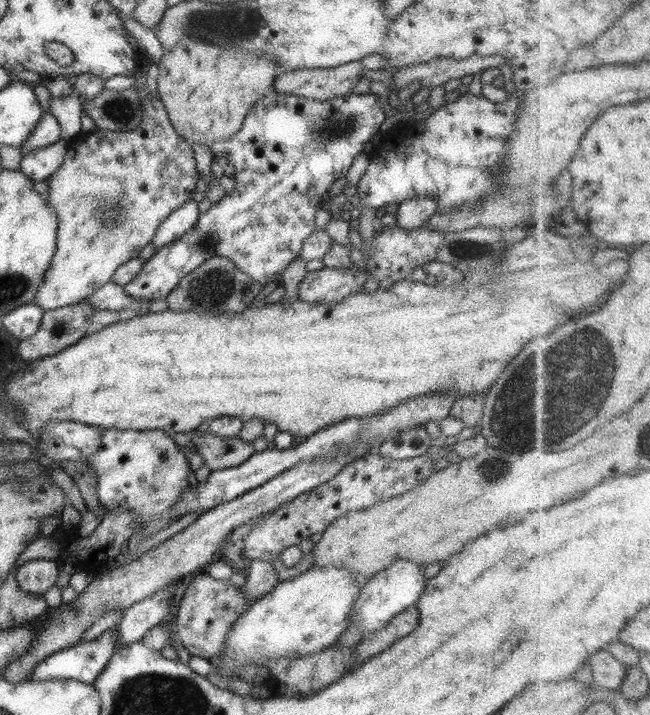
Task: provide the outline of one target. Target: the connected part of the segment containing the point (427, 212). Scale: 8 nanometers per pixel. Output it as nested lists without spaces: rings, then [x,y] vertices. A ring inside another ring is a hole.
[[[417,196],[399,203],[396,213],[398,227],[404,230],[419,229],[437,213],[437,200],[433,196]]]

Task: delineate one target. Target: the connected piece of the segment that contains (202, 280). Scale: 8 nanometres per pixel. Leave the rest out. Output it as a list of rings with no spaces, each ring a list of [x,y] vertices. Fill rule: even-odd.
[[[216,256],[184,276],[165,300],[168,301],[168,311],[172,312],[194,311],[198,314],[210,315],[240,314],[253,306],[252,301],[262,292],[263,287],[260,282],[256,282],[248,274],[236,269],[236,265],[230,259]]]

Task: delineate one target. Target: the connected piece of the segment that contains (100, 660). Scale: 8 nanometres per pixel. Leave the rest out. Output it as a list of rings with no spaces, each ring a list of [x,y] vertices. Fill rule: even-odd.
[[[112,627],[91,641],[82,640],[72,647],[47,656],[44,660],[35,664],[35,668],[31,670],[26,680],[54,680],[55,678],[65,678],[66,680],[77,680],[84,684],[93,684],[104,668],[106,668],[108,661],[111,660],[114,653],[120,647],[121,644],[117,637],[117,630],[115,627]]]

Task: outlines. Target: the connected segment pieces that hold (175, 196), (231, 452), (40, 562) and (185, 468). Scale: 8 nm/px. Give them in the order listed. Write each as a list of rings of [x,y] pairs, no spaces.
[[[140,57],[133,74],[135,91],[143,108],[140,124],[130,132],[97,130],[87,133],[81,130],[66,141],[64,162],[46,179],[46,200],[56,215],[58,232],[56,254],[34,298],[34,303],[44,311],[76,305],[92,297],[94,290],[112,281],[120,266],[139,258],[144,247],[152,243],[154,234],[166,217],[192,199],[196,192],[199,175],[190,143],[176,132],[165,104],[156,94],[136,86],[144,81],[149,65],[146,57]]]
[[[194,431],[192,442],[211,471],[240,466],[255,453],[251,442],[239,436],[221,437],[212,431]]]
[[[32,559],[16,569],[18,586],[27,593],[43,595],[56,584],[59,566],[52,559]]]
[[[104,428],[100,429],[100,432],[103,446],[87,458],[92,470],[96,472],[99,502],[106,509],[124,505],[134,509],[134,512],[138,514],[136,517],[137,534],[128,541],[123,552],[116,558],[116,560],[122,560],[128,557],[129,552],[134,552],[142,541],[178,520],[178,517],[172,515],[171,506],[183,495],[185,488],[189,485],[188,474],[192,469],[180,445],[175,443],[170,435],[166,435],[164,430],[136,431]]]

